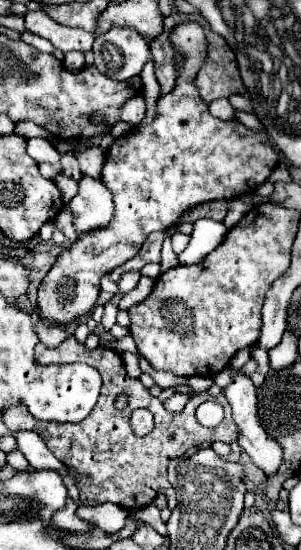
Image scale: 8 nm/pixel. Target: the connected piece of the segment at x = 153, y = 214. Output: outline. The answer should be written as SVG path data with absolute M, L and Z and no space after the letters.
M184 22L178 24L170 32L170 44L176 50L176 86L166 96L158 98L158 114L152 124L148 126L136 126L128 136L118 138L106 152L106 162L100 180L110 188L114 196L114 220L102 228L100 232L88 232L80 234L80 238L72 244L72 248L64 250L52 270L46 274L38 288L38 316L44 324L70 324L94 310L94 304L98 300L98 286L100 276L106 272L112 272L116 266L122 266L126 260L134 258L140 250L140 246L146 242L148 234L152 232L164 232L172 228L192 206L210 202L210 200L234 200L242 194L252 194L256 188L268 180L272 174L278 154L274 152L270 138L264 132L248 130L238 120L224 122L214 118L208 112L208 106L204 100L200 100L198 88L194 84L194 78L202 64L206 62L206 34L204 28L198 22Z

